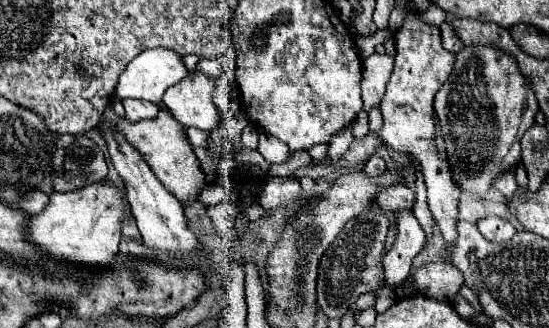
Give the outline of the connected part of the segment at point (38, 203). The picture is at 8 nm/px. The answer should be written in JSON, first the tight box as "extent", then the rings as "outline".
{"extent":[21,190,49,214],"outline":[[[33,190],[33,194],[29,194],[29,198],[25,198],[25,202],[21,202],[21,210],[29,212],[29,214],[41,214],[47,204],[49,204],[49,196],[43,194],[41,190]]]}

